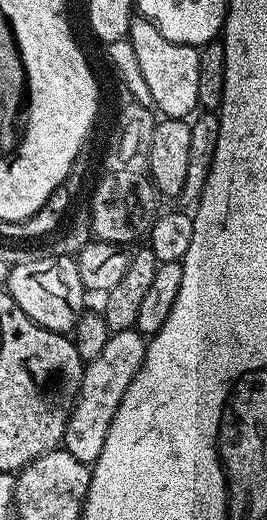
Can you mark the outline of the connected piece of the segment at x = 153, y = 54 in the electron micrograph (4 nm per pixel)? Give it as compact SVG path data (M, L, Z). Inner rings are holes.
M139 16L133 17L131 21L127 41L132 44L134 55L138 58L142 79L145 80L149 89L151 105L164 118L187 119L188 113L200 106L198 100L200 50L195 46L166 40L166 36L158 32L154 23Z

